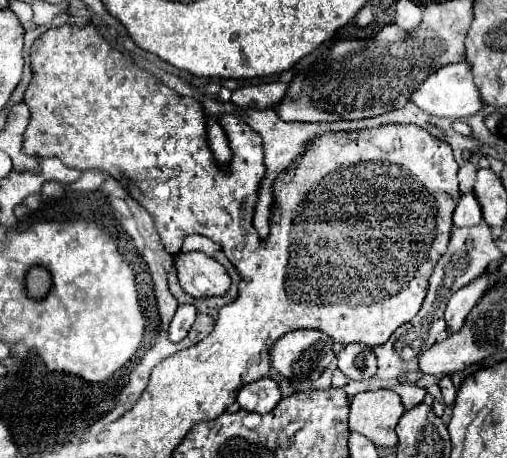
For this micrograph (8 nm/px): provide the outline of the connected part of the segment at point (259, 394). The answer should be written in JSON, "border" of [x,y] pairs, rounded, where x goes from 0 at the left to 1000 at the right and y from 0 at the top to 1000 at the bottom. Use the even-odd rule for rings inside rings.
{"border":[[[515,825],[475,847],[467,860],[467,882],[475,895],[527,904],[535,900],[554,873],[550,838],[538,825]]]}

